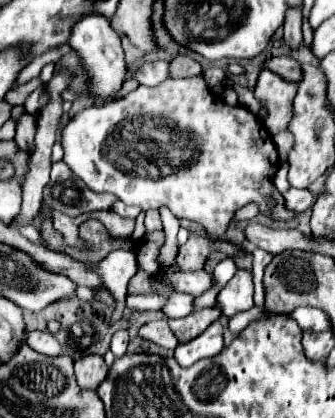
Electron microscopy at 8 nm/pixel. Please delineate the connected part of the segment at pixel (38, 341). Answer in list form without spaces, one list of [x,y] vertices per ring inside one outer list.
[[[29,331],[27,333],[27,345],[47,357],[57,357],[61,353],[61,345],[55,339],[55,335],[47,333],[47,331]]]

